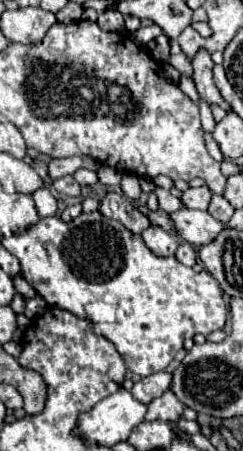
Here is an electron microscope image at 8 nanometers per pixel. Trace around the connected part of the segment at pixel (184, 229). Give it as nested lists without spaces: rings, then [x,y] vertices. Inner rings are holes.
[[[185,207],[185,209],[179,209],[177,213],[173,213],[171,217],[173,217],[173,223],[175,223],[181,239],[185,239],[187,243],[191,243],[195,247],[211,243],[225,229],[225,225],[221,221],[211,217],[207,211],[199,211],[199,209]]]

